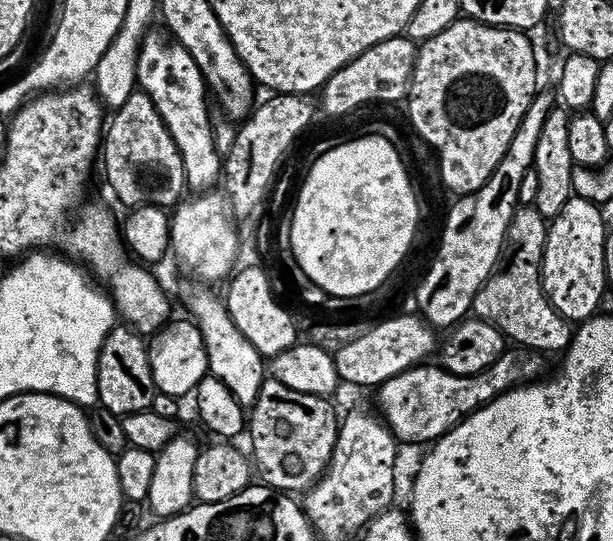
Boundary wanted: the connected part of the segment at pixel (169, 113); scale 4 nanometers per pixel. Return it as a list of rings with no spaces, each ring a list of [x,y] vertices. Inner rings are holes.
[[[148,31],[140,43],[136,83],[143,95],[152,99],[157,117],[163,120],[167,135],[176,143],[176,151],[184,163],[187,187],[193,193],[203,194],[215,189],[222,176],[222,156],[213,140],[213,125],[210,122],[208,124],[204,75],[194,58],[180,43],[169,38],[163,31],[160,32]]]

